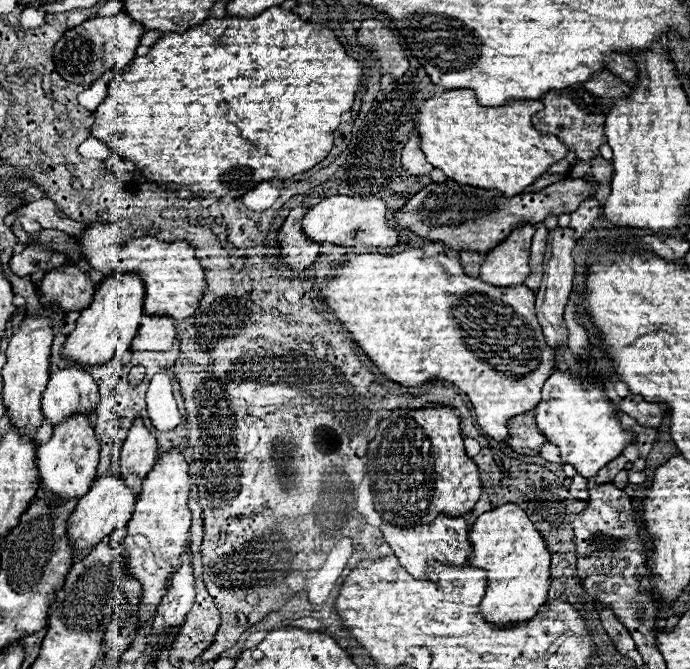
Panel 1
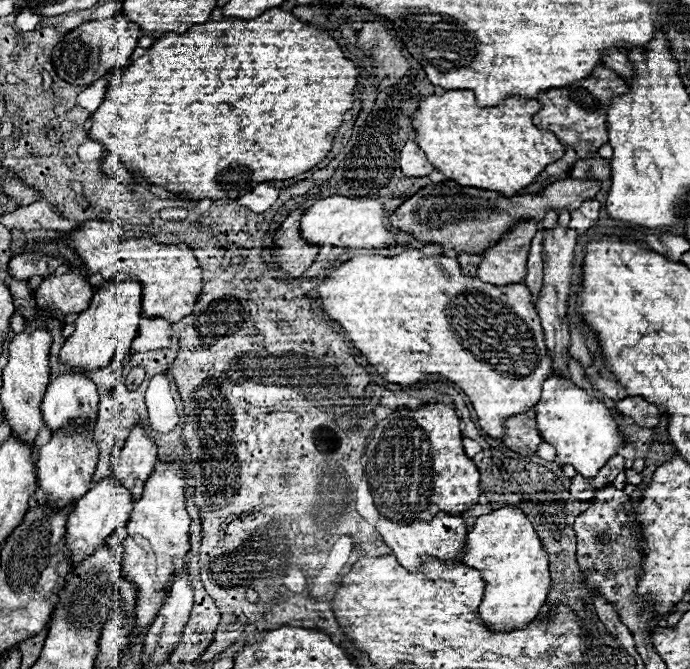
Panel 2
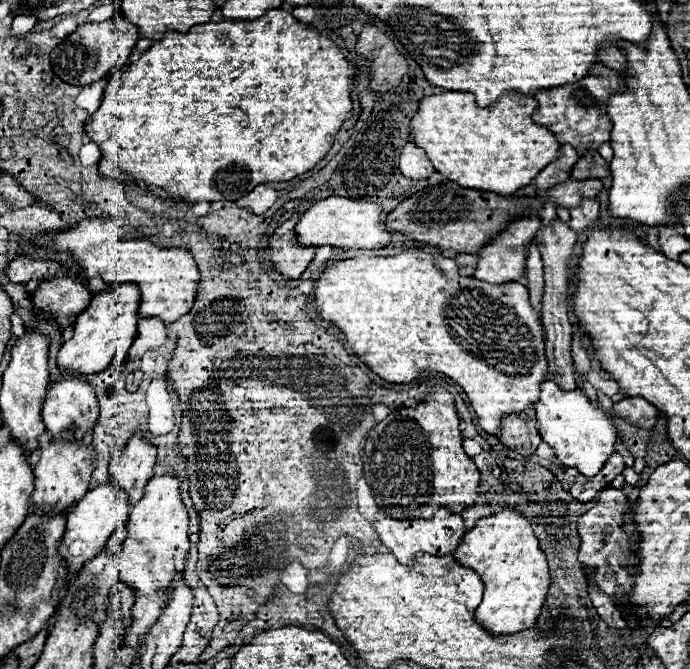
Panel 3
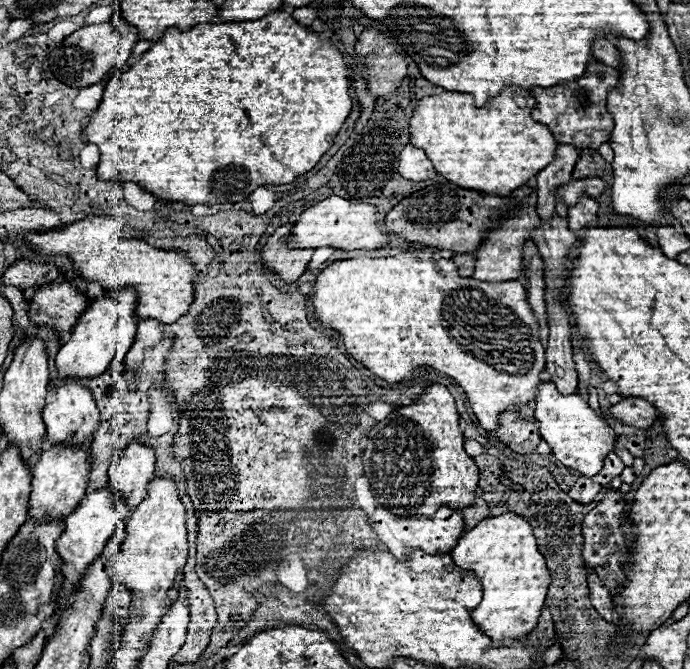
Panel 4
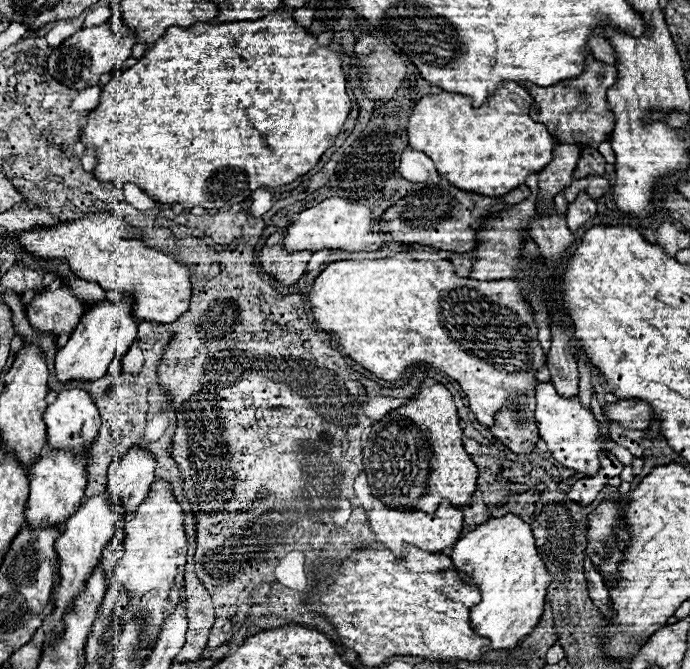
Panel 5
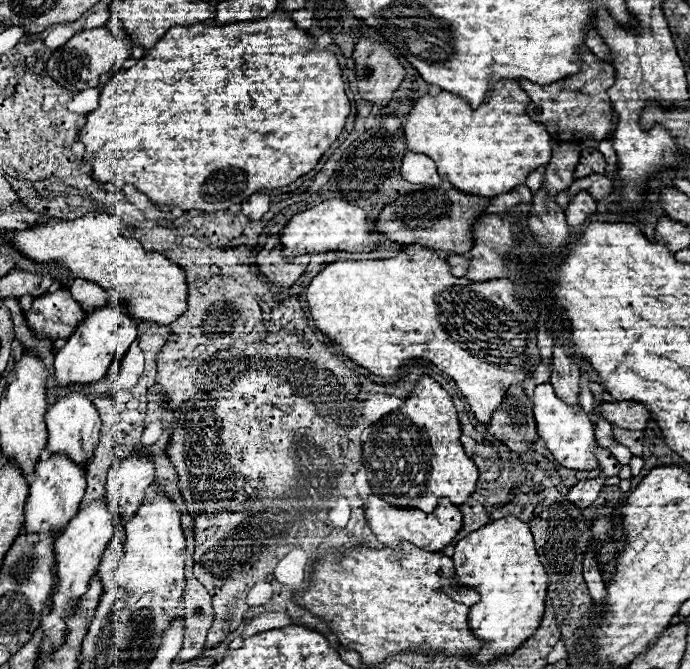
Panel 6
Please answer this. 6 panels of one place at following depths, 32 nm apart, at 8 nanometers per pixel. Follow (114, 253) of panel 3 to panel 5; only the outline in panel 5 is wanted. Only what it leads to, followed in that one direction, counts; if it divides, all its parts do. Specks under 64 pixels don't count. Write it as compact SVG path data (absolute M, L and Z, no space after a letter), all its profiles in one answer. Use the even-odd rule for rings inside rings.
M86 214L74 222L58 222L36 230L20 232L18 244L38 260L64 258L70 270L84 280L96 280L104 290L126 292L132 296L132 312L138 320L172 324L190 304L190 272L188 266L176 262L170 254L146 248L140 240L126 240L110 230L110 224L120 223L109 214Z

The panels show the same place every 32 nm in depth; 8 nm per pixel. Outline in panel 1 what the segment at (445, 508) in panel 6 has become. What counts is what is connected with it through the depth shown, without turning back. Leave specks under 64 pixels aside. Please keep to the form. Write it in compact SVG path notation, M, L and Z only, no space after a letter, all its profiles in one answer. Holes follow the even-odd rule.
M440 514L436 516L436 520L432 520L432 524L416 524L412 528L400 528L382 520L380 532L384 534L388 546L394 550L394 556L400 560L400 564L416 578L424 578L426 566L434 560L452 566L468 566L470 544L468 544L468 524L464 518L450 518Z

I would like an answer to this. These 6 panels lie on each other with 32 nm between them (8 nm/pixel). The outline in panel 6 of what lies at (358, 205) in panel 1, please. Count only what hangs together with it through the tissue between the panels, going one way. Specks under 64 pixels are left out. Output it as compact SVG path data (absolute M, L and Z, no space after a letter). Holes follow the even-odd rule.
M326 200L310 210L304 210L282 228L280 232L280 244L284 258L296 258L300 254L320 254L320 252L332 252L332 250L344 250L344 252L370 252L374 250L384 236L372 232L372 224L368 220L368 214L360 206L352 206L344 200Z

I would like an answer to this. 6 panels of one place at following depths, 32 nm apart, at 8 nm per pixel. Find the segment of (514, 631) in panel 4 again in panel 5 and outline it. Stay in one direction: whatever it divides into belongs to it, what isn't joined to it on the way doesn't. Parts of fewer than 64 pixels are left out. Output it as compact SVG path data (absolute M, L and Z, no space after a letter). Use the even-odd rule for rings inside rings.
M514 514L492 518L460 538L452 552L454 566L464 582L478 586L482 600L470 612L470 624L490 640L486 652L516 648L542 618L550 576L536 552L530 526Z

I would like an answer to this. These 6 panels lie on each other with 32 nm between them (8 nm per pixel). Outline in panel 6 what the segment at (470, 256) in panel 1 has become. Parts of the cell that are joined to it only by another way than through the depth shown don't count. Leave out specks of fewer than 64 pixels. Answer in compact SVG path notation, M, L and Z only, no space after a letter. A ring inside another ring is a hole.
M450 254L446 258L448 266L450 266L450 272L456 276L456 278L462 278L466 276L466 270L468 270L468 258L466 256L460 256L460 254Z

